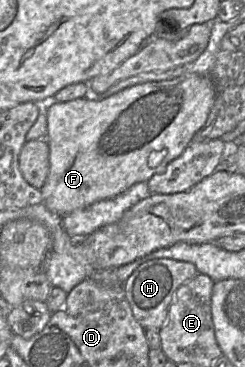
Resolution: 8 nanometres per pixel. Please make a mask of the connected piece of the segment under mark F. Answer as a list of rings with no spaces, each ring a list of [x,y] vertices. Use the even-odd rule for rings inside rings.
[[[194,73],[183,74],[173,79],[146,82],[128,87],[106,98],[95,97],[89,94],[68,102],[56,102],[51,100],[42,104],[47,117],[47,134],[45,140],[50,148],[50,169],[47,180],[41,188],[43,204],[52,212],[65,216],[77,209],[87,207],[95,202],[110,199],[123,193],[132,185],[139,182],[148,182],[155,174],[162,173],[167,165],[178,158],[191,143],[194,134],[205,124],[215,99],[215,88],[213,81],[208,75]]]

